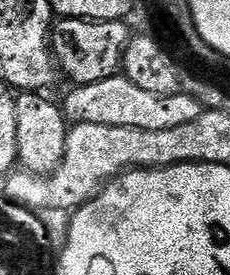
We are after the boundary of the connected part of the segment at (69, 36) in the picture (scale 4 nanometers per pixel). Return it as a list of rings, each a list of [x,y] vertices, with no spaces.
[[[62,18],[52,28],[52,51],[61,75],[71,76],[75,85],[104,82],[104,78],[119,75],[122,55],[132,39],[125,19],[71,20]]]

